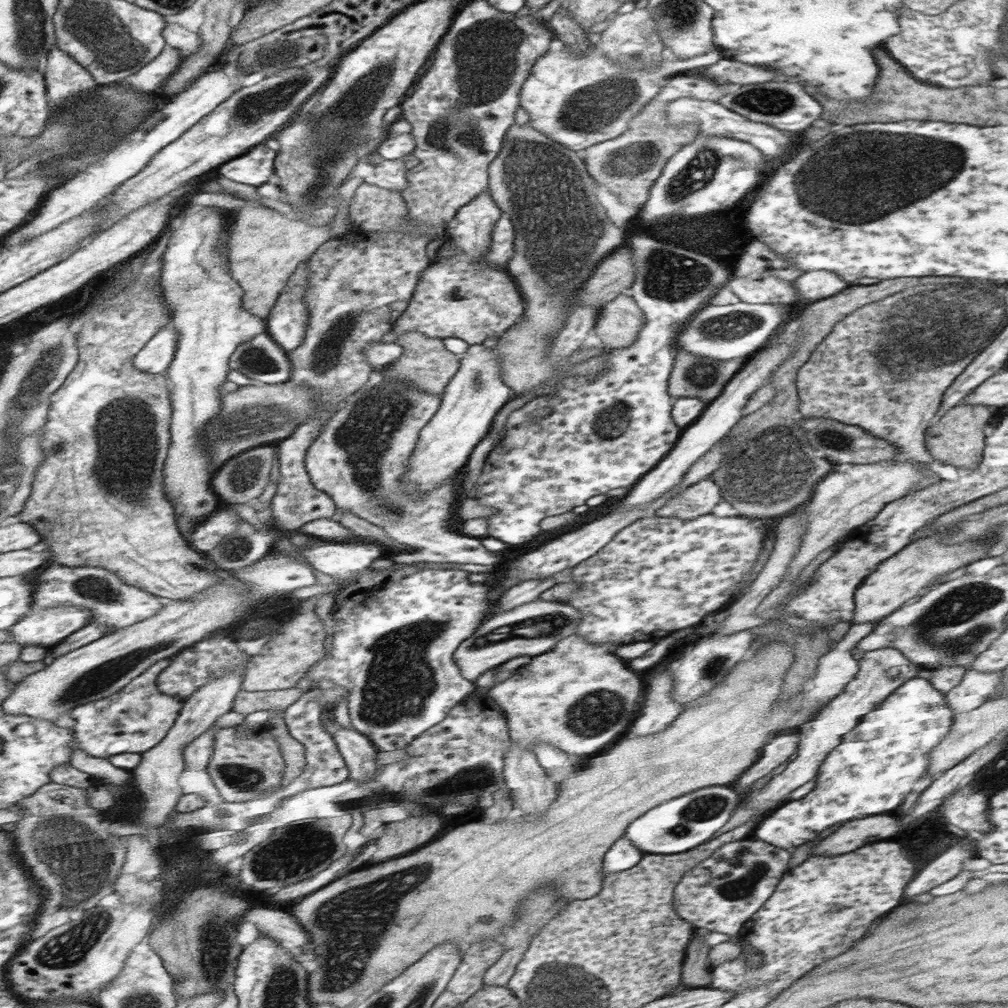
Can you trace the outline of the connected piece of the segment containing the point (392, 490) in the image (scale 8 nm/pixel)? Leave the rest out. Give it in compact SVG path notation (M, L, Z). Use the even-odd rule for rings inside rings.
M383 372L384 378L374 388L362 386L327 423L307 455L307 470L312 480L334 498L340 509L354 512L368 523L379 524L392 539L418 548L414 554L404 554L402 564L450 562L488 566L500 562L500 552L488 552L478 538L446 532L454 512L452 506L456 498L460 498L454 489L455 477L422 495L406 496L404 493L403 479L411 470L411 457L419 436L439 413L442 398L424 392L408 381L388 378L388 373ZM396 408L402 412L392 414Z

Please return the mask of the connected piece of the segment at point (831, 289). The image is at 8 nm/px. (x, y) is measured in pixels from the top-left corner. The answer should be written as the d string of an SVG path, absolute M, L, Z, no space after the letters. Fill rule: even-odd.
M826 270L806 272L794 281L794 287L796 287L796 293L798 293L796 303L802 301L808 304L808 302L826 298L826 296L838 294L846 286L848 286L848 282L840 280L840 276L836 276L834 272L826 272Z

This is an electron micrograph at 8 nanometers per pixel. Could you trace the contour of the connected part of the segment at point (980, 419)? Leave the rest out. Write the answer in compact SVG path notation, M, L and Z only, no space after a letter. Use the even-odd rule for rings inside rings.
M957 405L942 417L938 417L931 428L926 431L926 448L935 461L960 468L978 468L983 459L984 434L982 428L990 422L992 412L982 405Z

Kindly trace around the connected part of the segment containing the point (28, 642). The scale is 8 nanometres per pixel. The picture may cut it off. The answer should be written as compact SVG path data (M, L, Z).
M59 606L56 608L36 609L30 616L11 628L14 636L11 642L16 642L20 646L44 646L55 648L66 638L75 632L86 628L94 619L94 612L90 608L80 608L80 606Z

